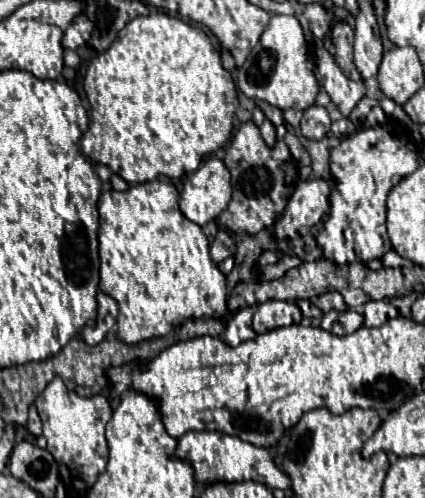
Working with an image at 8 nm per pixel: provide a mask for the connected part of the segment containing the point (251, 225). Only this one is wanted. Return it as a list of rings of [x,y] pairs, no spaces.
[[[253,121],[239,127],[239,131],[233,137],[231,147],[225,153],[225,167],[231,173],[233,183],[233,199],[229,207],[217,217],[217,221],[235,235],[255,235],[261,229],[269,229],[279,215],[283,215],[287,201],[295,189],[297,183],[297,163],[291,157],[287,145],[283,143],[283,131],[279,129],[277,145],[269,149],[259,129],[253,125]]]

